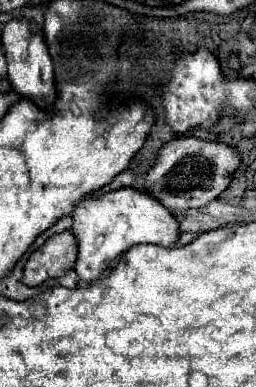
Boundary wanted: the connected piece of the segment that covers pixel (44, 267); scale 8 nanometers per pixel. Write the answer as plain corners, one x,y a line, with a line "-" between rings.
70,231
56,233
46,239
46,243
36,249
24,267
24,283
36,287
46,279
62,277
76,261
76,241

